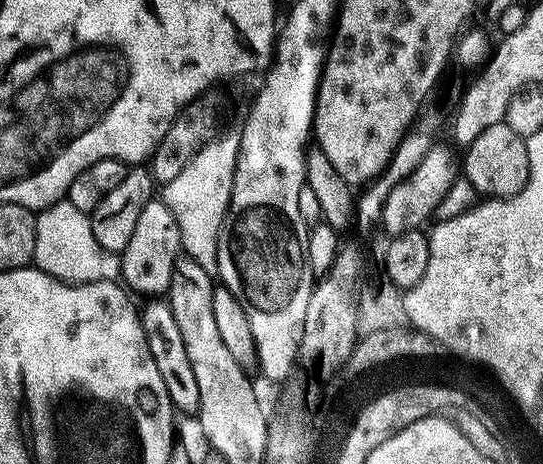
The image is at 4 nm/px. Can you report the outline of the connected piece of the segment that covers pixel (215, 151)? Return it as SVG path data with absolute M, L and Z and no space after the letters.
M232 134L220 135L218 138L209 141L206 146L195 155L173 178L173 182L162 185L161 199L165 206L169 206L169 214L177 222L179 231L179 243L182 251L205 274L214 277L218 273L218 238L222 224L225 222L226 212L230 206L230 192L233 190L233 174L235 163L239 157L239 137Z

